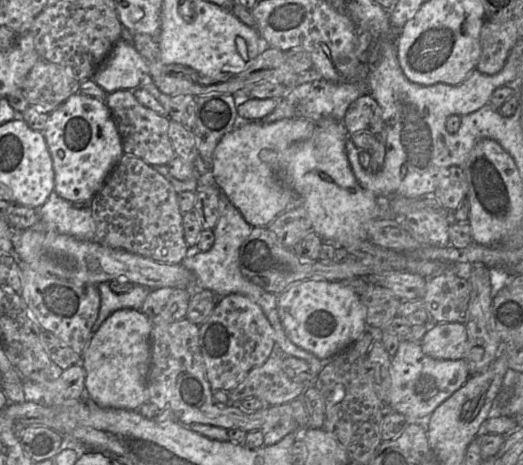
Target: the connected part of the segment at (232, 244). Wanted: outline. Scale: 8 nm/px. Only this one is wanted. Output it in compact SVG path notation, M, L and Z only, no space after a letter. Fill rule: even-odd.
M220 192L219 217L215 227L212 229L215 236L214 244L209 251L200 251L192 257L185 257L181 264L193 272L196 277L198 289L210 289L217 296L224 297L229 294L241 294L260 306L269 320L274 333L275 342L280 349L288 355L305 360L312 371L312 381L302 382L305 387L313 385L320 371L331 361L331 358L319 359L311 352L308 352L295 345L286 335L284 327L278 315L277 295L268 292L261 286L251 282L243 276L239 267L239 250L243 242L250 235L252 226L247 223L240 211L234 206L225 193Z

